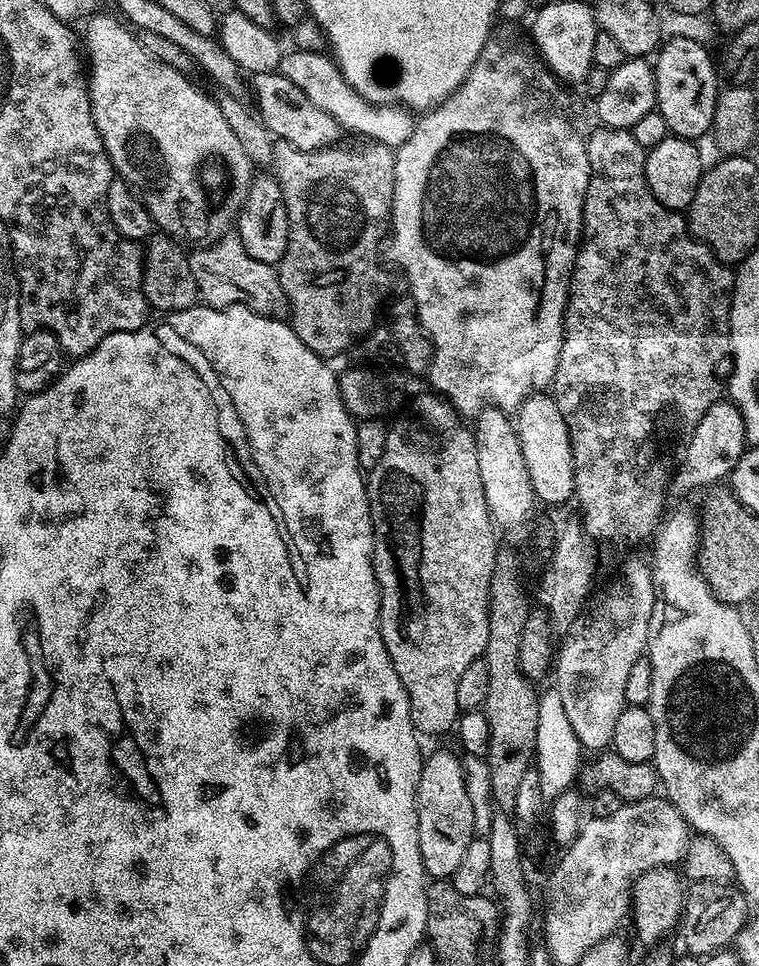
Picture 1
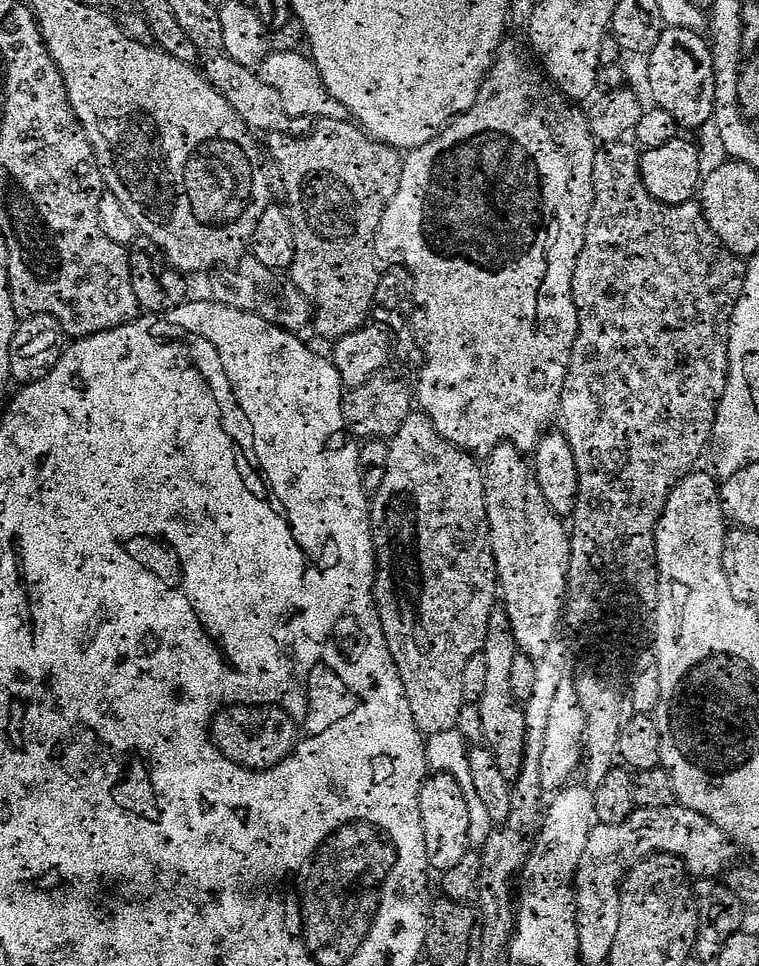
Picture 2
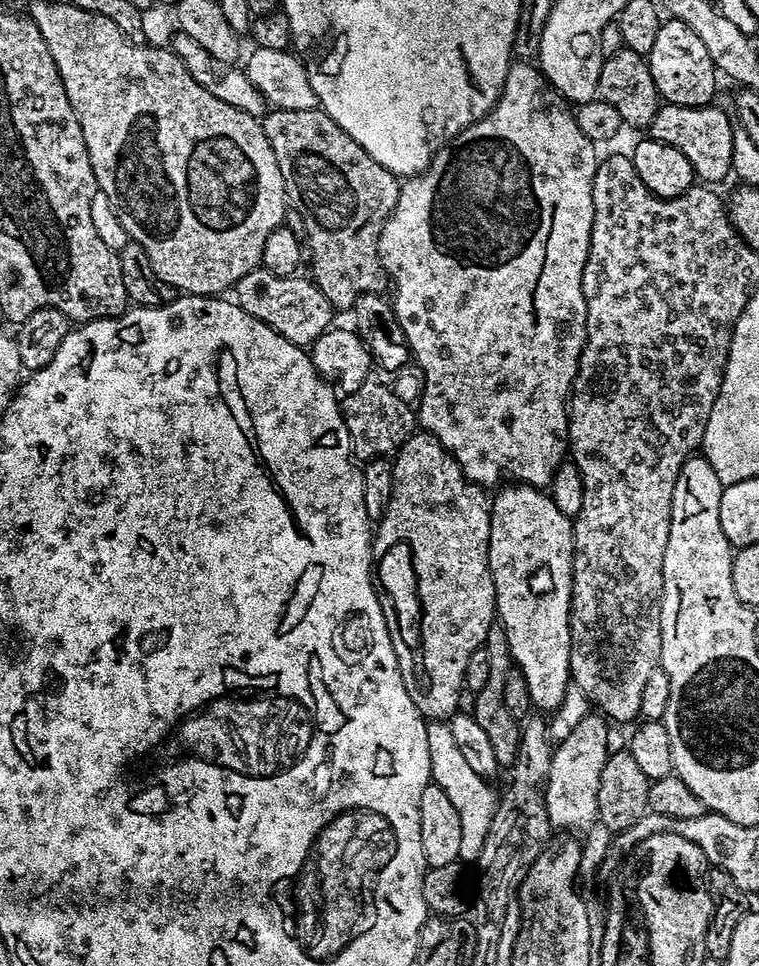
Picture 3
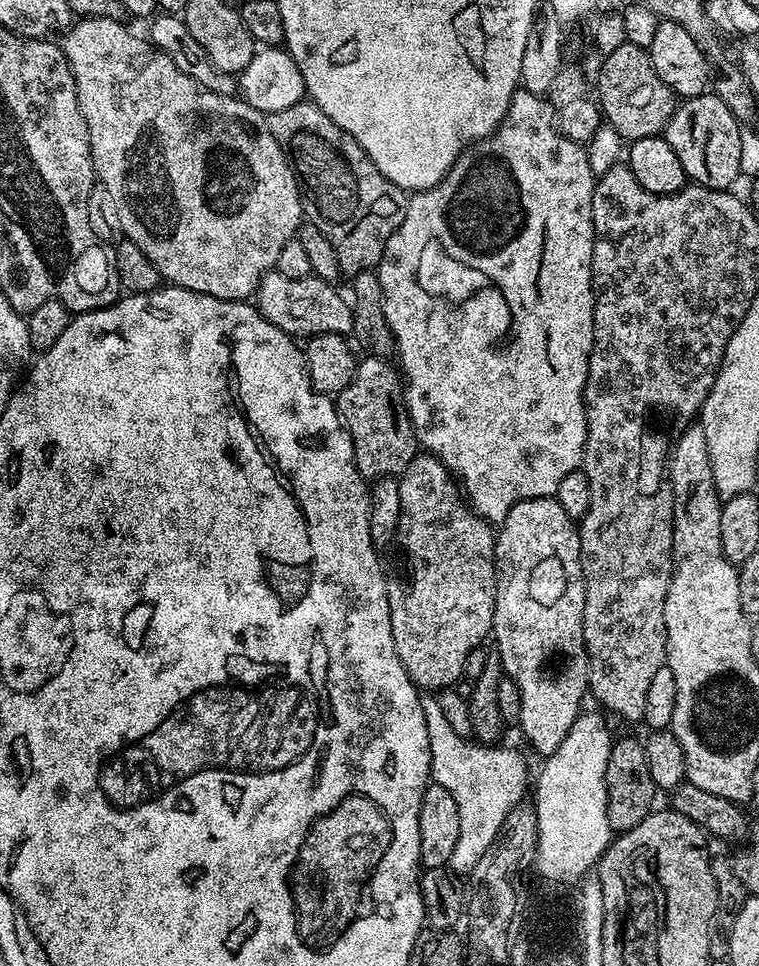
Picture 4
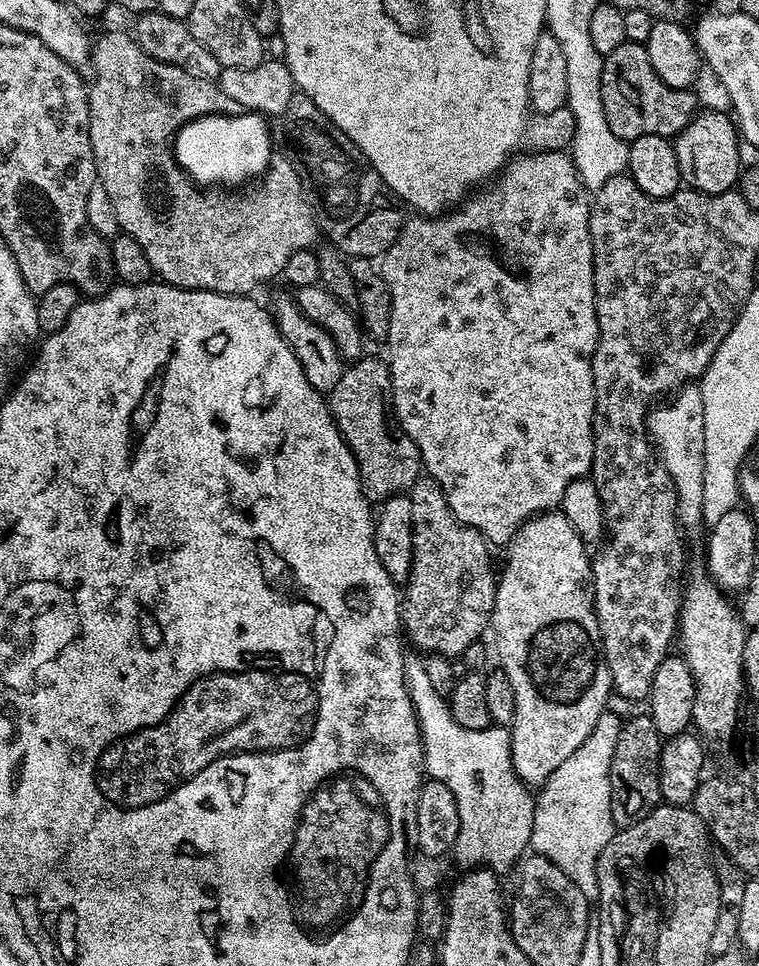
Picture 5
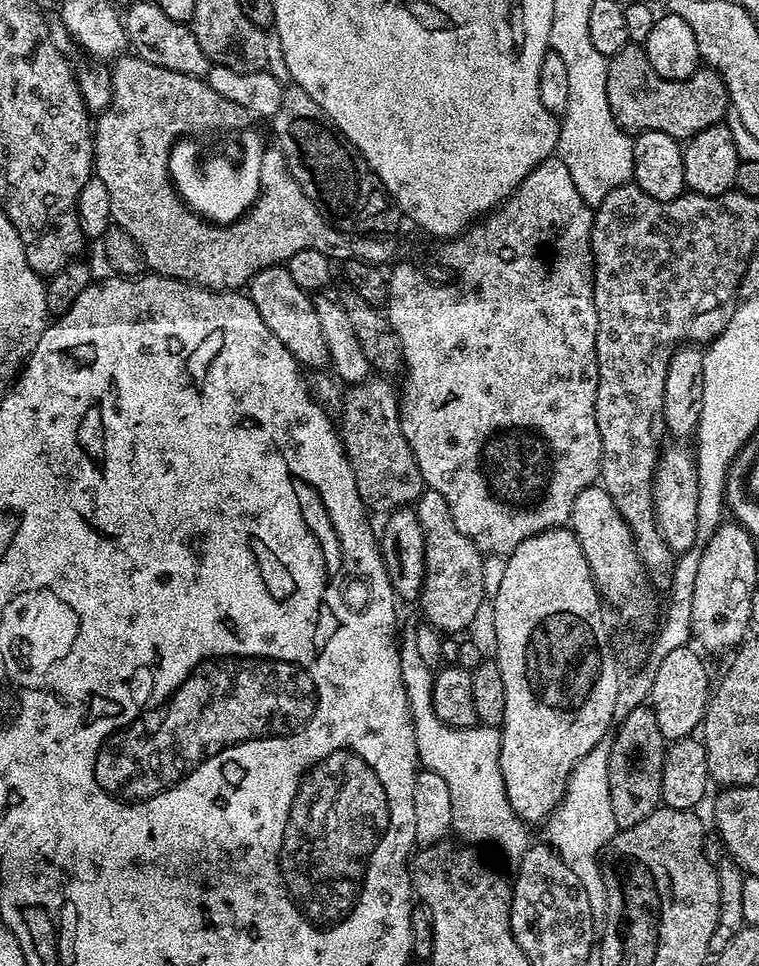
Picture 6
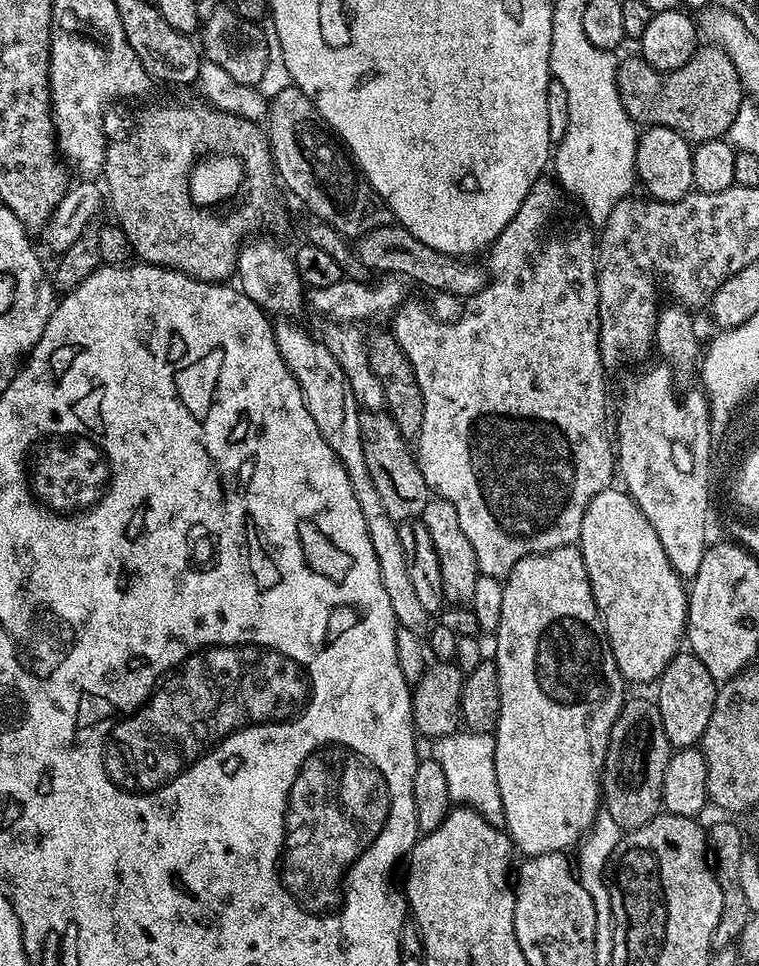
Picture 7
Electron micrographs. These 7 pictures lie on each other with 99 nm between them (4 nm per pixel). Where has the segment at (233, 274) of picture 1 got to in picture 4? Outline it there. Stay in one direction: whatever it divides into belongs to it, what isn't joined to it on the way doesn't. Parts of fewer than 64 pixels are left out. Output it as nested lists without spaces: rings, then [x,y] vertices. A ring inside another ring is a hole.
[[[275,270],[267,272],[254,293],[255,307],[274,326],[293,338],[311,338],[322,334],[347,337],[352,330],[352,305],[340,297],[335,283],[328,283],[316,275],[306,278],[285,278]]]

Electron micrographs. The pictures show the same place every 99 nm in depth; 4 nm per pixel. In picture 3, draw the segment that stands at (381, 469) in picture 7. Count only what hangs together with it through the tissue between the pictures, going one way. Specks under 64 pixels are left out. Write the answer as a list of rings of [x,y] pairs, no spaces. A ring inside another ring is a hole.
[[[373,374],[358,386],[358,390],[347,393],[340,405],[346,430],[352,435],[352,447],[361,461],[391,457],[414,434],[418,416],[412,408],[388,385],[389,377]]]

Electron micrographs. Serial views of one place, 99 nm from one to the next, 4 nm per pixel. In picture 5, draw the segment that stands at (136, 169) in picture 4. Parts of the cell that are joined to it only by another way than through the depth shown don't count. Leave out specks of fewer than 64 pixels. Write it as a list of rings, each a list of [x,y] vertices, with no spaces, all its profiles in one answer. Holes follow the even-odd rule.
[[[120,32],[106,33],[91,45],[91,51],[93,76],[87,85],[88,125],[98,183],[110,194],[110,202],[114,202],[121,233],[142,246],[146,258],[150,258],[153,273],[163,283],[176,288],[194,288],[198,292],[220,292],[223,296],[252,294],[259,284],[275,276],[277,279],[286,261],[298,254],[298,250],[312,248],[315,240],[321,239],[312,204],[304,195],[298,174],[287,156],[273,155],[259,181],[260,189],[241,200],[227,196],[224,190],[201,190],[176,163],[170,145],[185,121],[198,119],[202,110],[208,114],[241,111],[238,102],[225,94],[219,83],[150,58],[131,35],[123,36]]]

